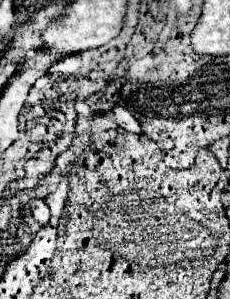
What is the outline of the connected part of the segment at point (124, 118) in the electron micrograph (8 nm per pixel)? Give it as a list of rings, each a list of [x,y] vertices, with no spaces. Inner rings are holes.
[[[115,106],[115,108],[113,108],[113,114],[115,114],[117,124],[119,124],[123,130],[127,130],[127,132],[135,132],[135,134],[141,132],[141,126],[139,126],[137,118],[135,118],[125,106]]]

